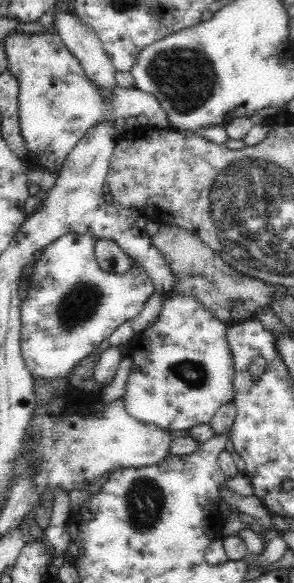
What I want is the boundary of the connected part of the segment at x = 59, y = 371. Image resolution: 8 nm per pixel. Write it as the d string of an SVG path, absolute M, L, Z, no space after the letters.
M64 233L58 240L53 240L42 252L40 260L32 264L33 273L28 276L29 292L26 299L21 301L20 316L21 316L21 330L19 343L21 346L21 355L23 356L25 365L29 368L32 375L38 378L64 378L66 374L72 371L74 366L80 362L85 356L95 351L100 350L106 343L108 336L122 324L125 320L133 319L144 306L144 302L154 292L154 285L152 281L146 276L146 273L139 268L131 266L130 271L124 275L116 275L109 272L104 272L103 268L97 263L95 257L95 242L96 237L90 233Z

